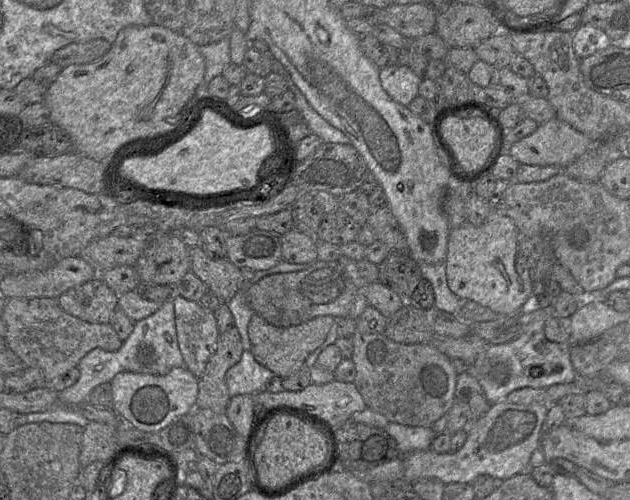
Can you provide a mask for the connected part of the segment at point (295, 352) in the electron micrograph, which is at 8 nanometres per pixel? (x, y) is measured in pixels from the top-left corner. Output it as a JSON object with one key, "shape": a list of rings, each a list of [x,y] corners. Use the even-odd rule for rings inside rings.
{"shape":[[[253,314],[248,323],[251,352],[255,359],[275,376],[286,378],[305,368],[305,361],[325,341],[335,318],[318,316],[298,325],[277,327],[258,314]]]}

